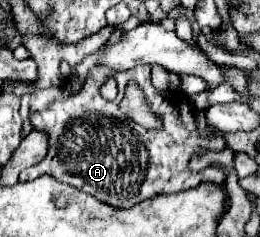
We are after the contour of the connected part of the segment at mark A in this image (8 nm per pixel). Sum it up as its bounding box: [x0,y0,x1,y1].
[20,65,226,209]

